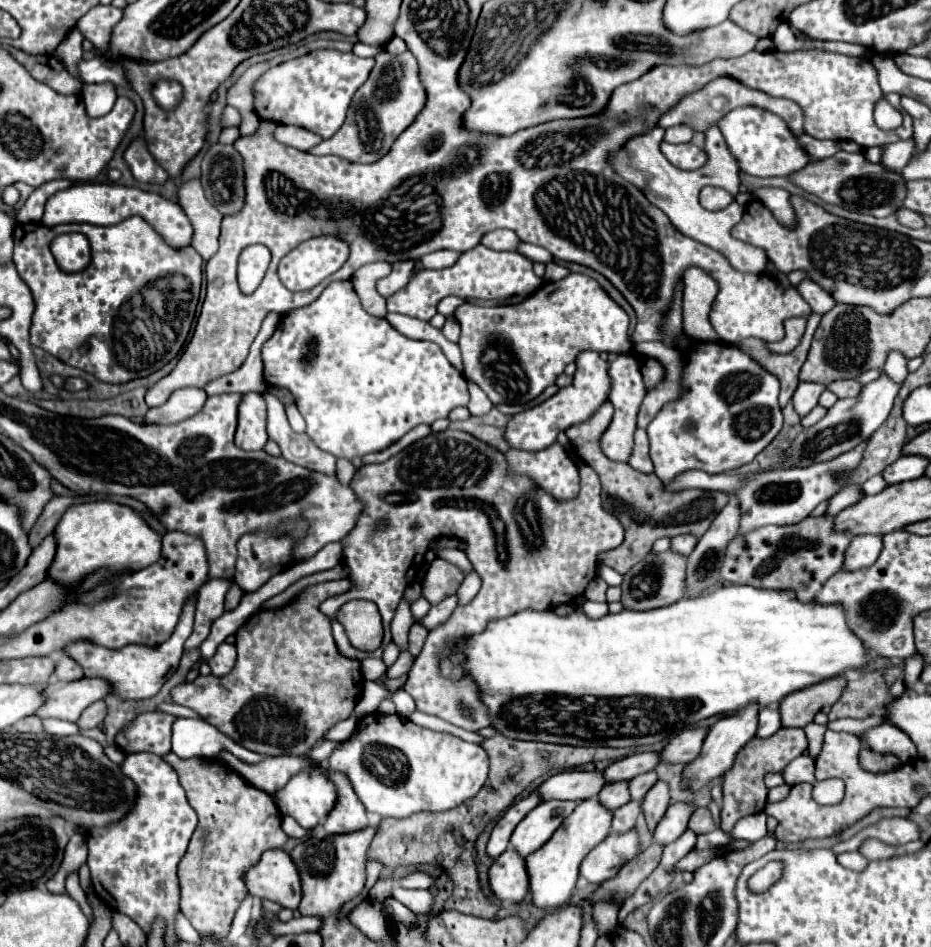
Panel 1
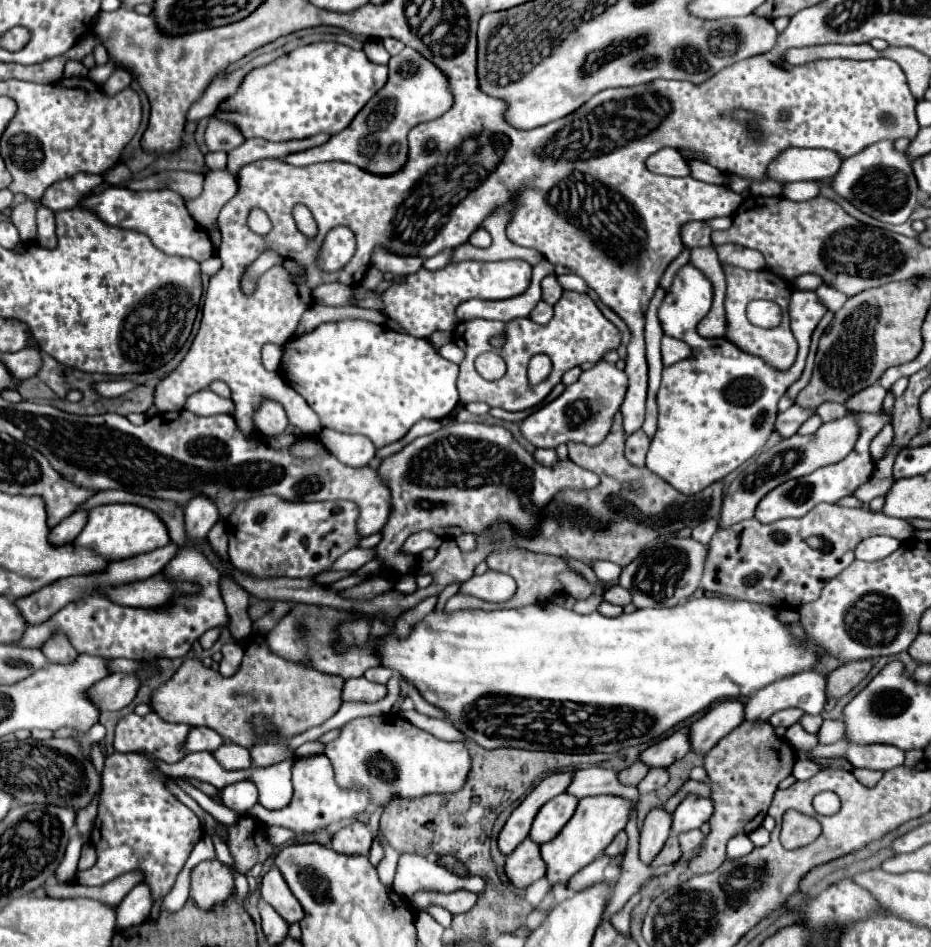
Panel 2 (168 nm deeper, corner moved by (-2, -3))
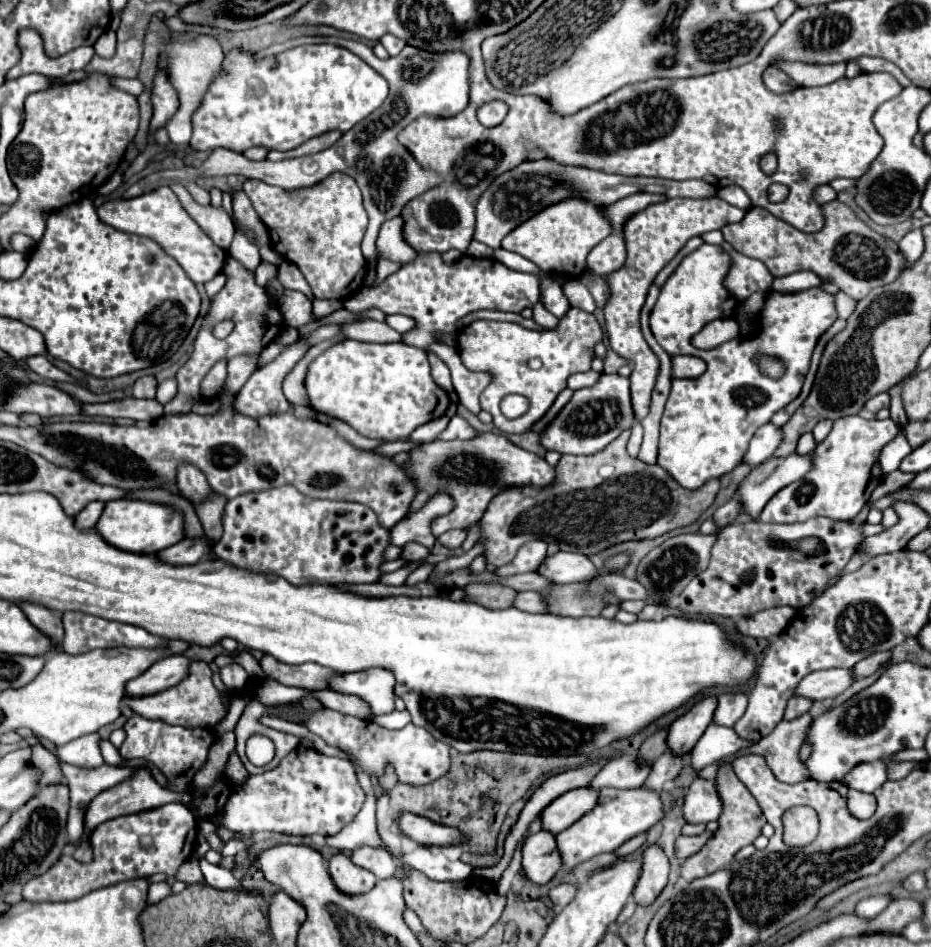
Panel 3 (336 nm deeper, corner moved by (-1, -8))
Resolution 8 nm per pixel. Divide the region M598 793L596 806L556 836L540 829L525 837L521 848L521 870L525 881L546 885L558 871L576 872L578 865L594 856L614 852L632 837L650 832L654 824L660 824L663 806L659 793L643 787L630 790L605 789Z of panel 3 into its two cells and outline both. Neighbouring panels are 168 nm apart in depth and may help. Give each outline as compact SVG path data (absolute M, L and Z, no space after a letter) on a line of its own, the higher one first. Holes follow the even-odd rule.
M641 787L630 790L605 789L598 793L596 806L555 836L557 850L566 871L576 872L578 865L582 865L594 856L614 852L637 834L652 831L652 826L654 824L658 826L663 817L659 793L652 790Z
M542 829L525 837L521 848L521 870L524 880L546 885L558 871L564 870L555 836Z

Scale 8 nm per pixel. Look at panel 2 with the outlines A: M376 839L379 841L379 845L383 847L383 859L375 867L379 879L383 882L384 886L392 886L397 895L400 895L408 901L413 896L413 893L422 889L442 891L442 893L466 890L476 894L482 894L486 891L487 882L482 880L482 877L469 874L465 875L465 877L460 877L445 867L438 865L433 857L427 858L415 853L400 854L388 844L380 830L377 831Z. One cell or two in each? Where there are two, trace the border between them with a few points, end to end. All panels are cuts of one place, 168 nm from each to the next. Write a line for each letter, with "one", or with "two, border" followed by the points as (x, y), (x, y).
A: two, border (400, 854), (395, 870), (392, 885)

